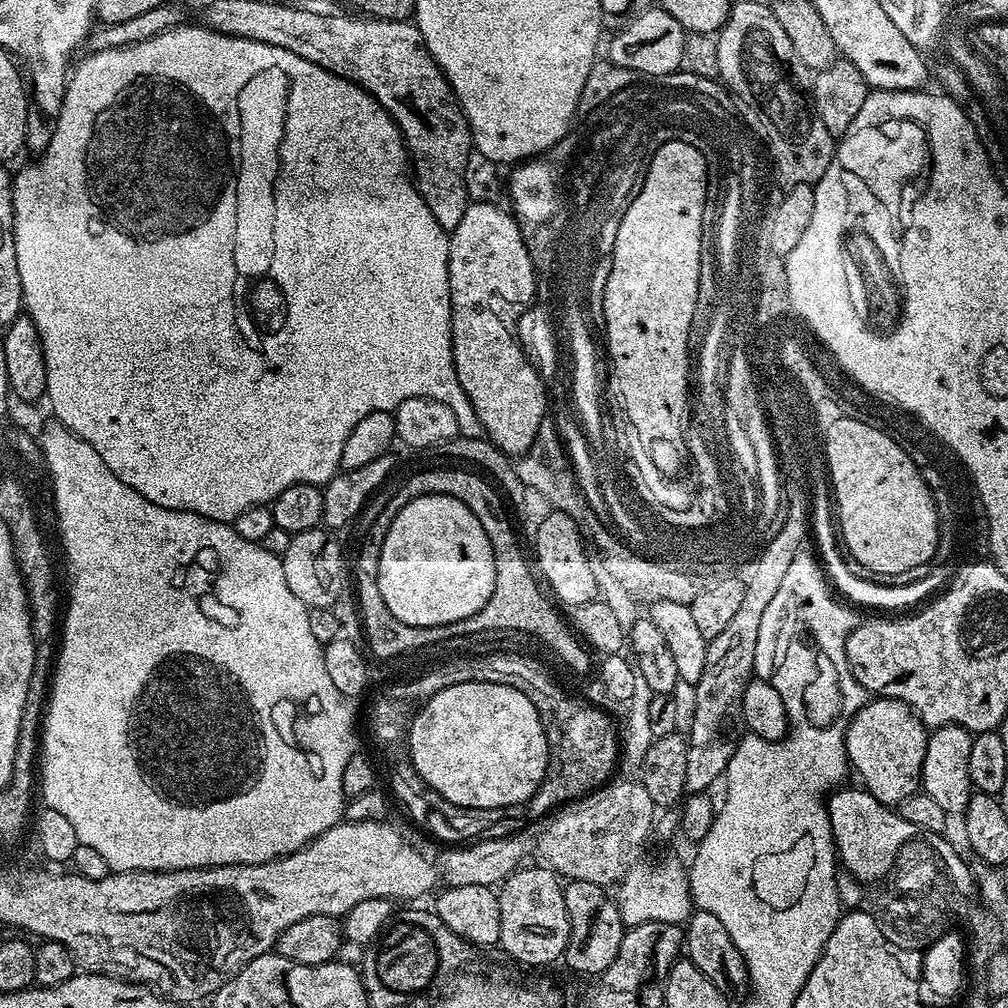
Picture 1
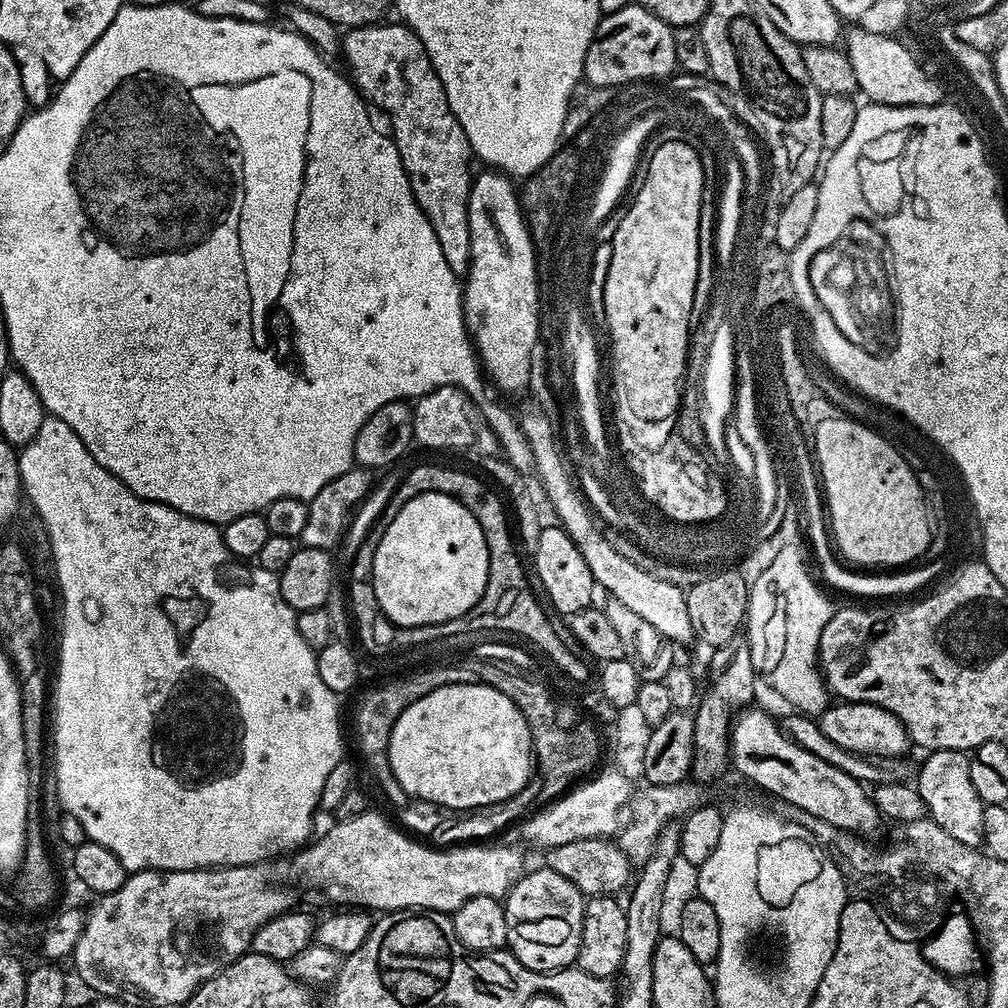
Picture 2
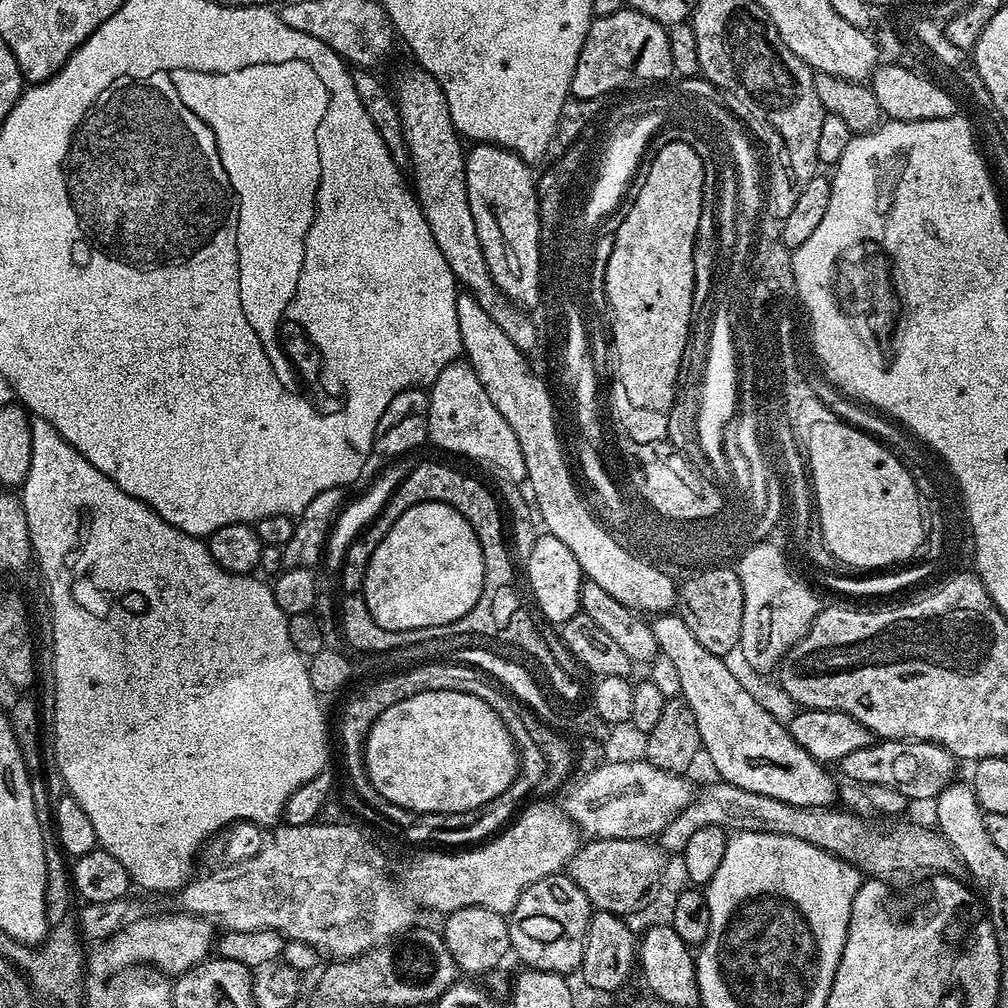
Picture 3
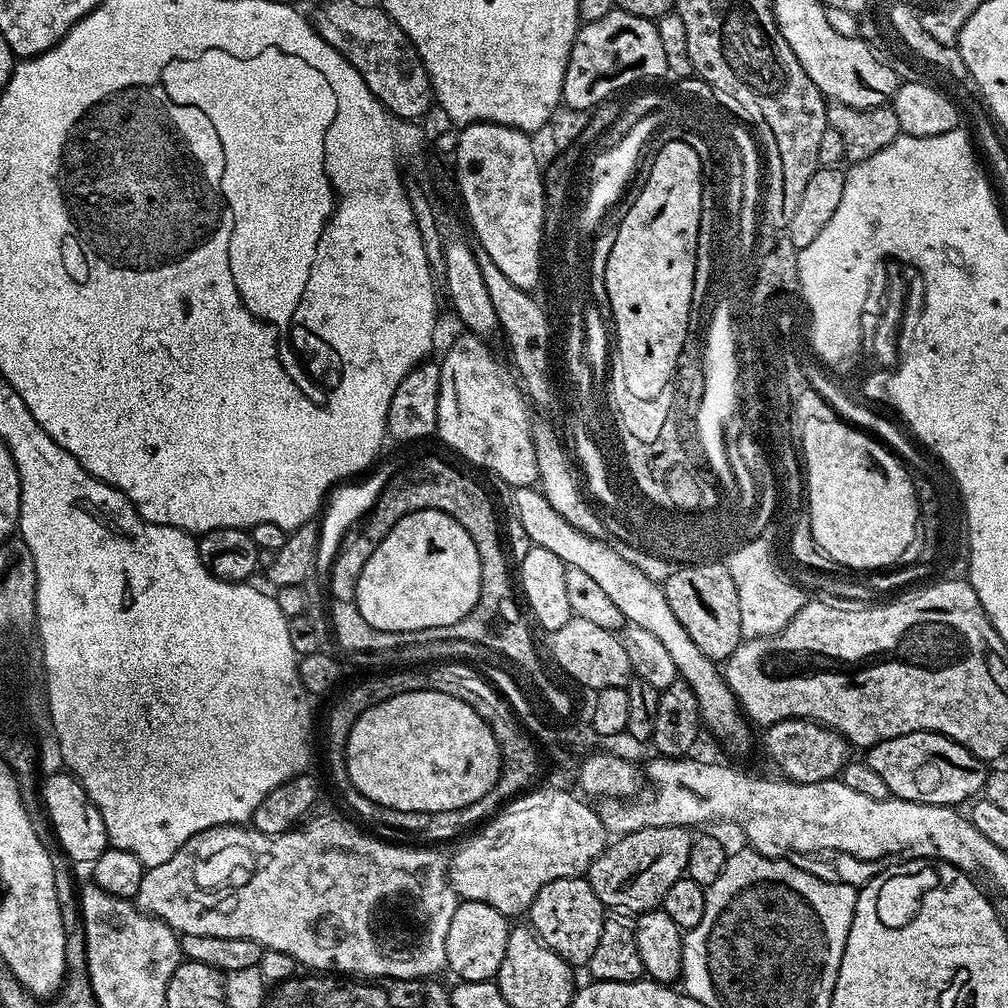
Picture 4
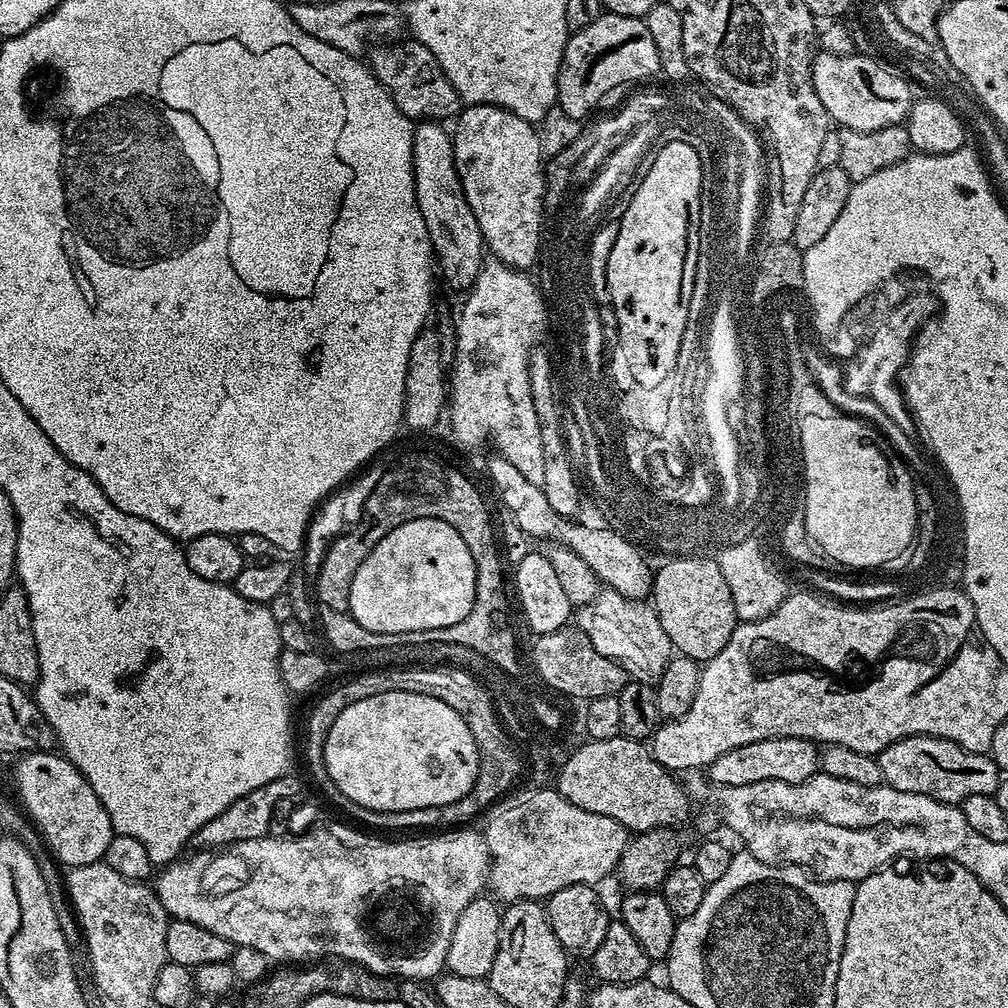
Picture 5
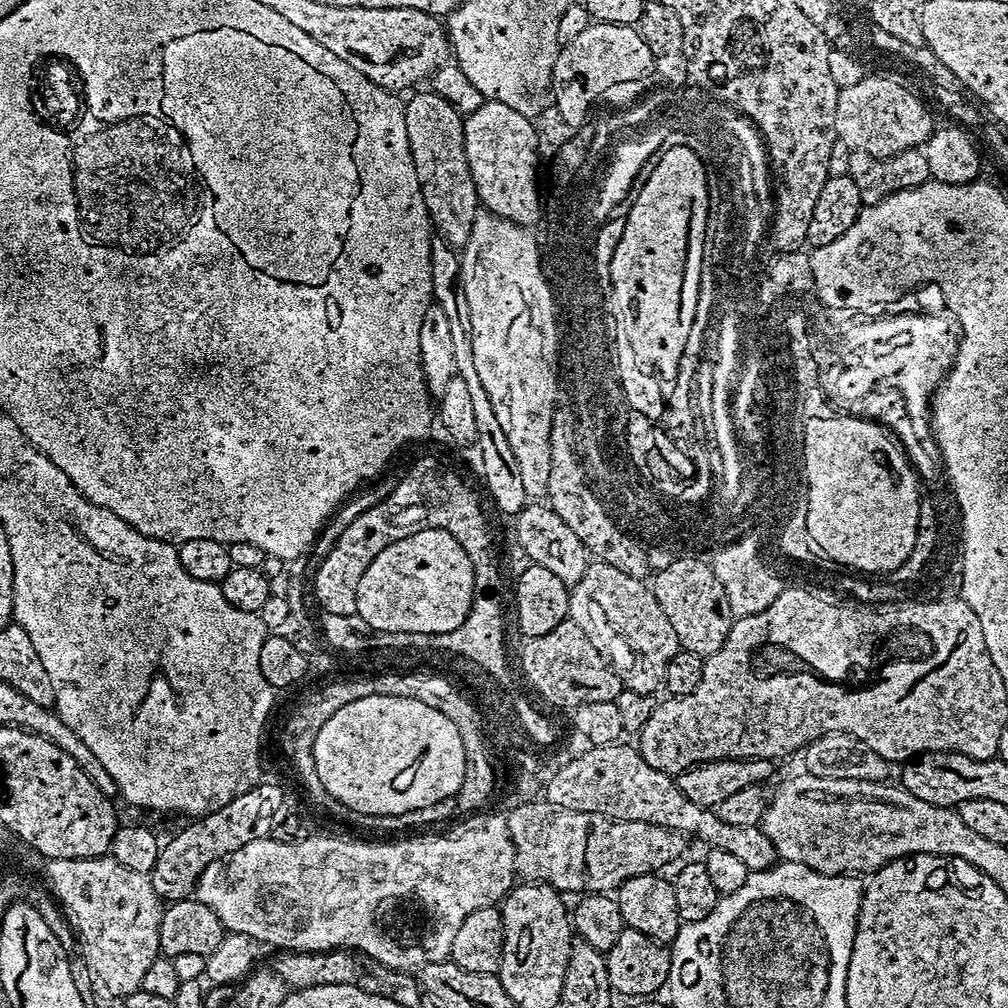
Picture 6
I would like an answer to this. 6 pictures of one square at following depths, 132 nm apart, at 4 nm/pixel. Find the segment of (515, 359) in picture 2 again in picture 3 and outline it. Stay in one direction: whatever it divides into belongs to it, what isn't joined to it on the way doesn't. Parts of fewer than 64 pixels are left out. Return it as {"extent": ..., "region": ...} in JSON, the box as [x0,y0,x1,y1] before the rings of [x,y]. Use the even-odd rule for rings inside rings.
{"extent":[466,143,541,306],"region":[[[477,143],[466,152],[466,194],[470,202],[470,214],[474,214],[474,226],[482,242],[486,266],[490,266],[492,280],[501,292],[517,306],[541,303],[540,224],[537,204],[537,181],[529,165],[521,156],[501,148],[498,144]]]}

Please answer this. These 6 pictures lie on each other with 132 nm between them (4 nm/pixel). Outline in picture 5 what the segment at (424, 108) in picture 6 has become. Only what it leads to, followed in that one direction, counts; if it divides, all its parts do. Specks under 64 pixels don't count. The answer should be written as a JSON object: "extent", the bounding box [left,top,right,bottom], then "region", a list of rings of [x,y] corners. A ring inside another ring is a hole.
{"extent":[412,122,486,294],"region":[[[420,122],[415,125],[414,135],[412,137],[412,185],[416,191],[416,209],[422,214],[422,222],[426,222],[426,230],[430,234],[430,242],[432,243],[432,250],[435,259],[438,261],[438,268],[444,271],[444,280],[453,288],[454,291],[460,292],[459,294],[467,293],[468,289],[472,287],[472,283],[478,278],[480,273],[480,265],[484,262],[486,258],[486,245],[484,242],[484,236],[480,232],[480,227],[478,226],[478,218],[474,218],[474,210],[470,210],[470,206],[466,202],[464,197],[464,191],[460,185],[460,179],[456,173],[456,163],[454,162],[454,154],[452,153],[452,137],[450,135],[449,129],[444,129],[445,126],[440,122]]]}

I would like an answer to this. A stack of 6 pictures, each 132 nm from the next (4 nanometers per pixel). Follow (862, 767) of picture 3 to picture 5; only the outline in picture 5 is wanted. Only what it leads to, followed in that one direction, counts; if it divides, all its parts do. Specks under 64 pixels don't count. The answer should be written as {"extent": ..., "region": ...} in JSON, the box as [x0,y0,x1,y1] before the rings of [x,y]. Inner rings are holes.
{"extent":[878,736,1002,806],"region":[[[907,736],[905,740],[895,740],[893,744],[878,753],[878,759],[884,775],[884,784],[887,787],[899,792],[929,796],[931,800],[939,800],[942,804],[959,806],[966,798],[970,798],[970,794],[991,796],[1002,779],[1002,771],[991,755],[983,752],[968,752],[954,742],[943,740],[941,736]]]}

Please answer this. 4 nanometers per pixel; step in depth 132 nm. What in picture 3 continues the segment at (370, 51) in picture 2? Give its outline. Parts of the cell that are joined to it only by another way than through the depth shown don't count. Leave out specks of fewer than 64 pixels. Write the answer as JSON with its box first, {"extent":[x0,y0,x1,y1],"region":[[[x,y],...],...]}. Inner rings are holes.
{"extent":[394,67,536,354],"region":[[[411,67],[397,78],[394,99],[408,144],[412,170],[410,180],[414,185],[416,201],[420,204],[422,214],[434,234],[434,242],[438,242],[438,250],[442,250],[442,258],[446,258],[446,266],[450,266],[457,285],[467,290],[476,299],[478,306],[482,306],[482,310],[486,310],[486,314],[490,314],[498,326],[502,326],[506,338],[510,338],[510,342],[514,342],[520,352],[532,354],[536,348],[535,322],[524,313],[527,311],[523,307],[513,304],[501,292],[492,280],[490,266],[486,266],[482,242],[478,238],[474,214],[470,214],[470,202],[466,194],[466,148],[460,145],[462,137],[450,118],[446,94],[425,68]]]}

